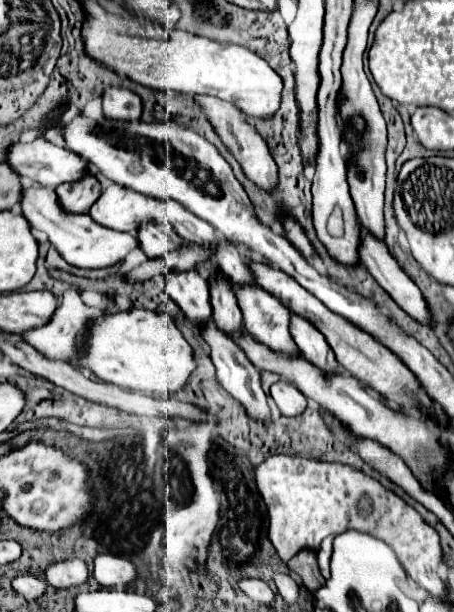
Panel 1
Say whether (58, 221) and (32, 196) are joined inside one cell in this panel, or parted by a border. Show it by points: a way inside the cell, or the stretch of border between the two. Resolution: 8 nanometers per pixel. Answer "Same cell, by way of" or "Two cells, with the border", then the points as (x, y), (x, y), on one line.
Same cell, by way of (45, 208)

